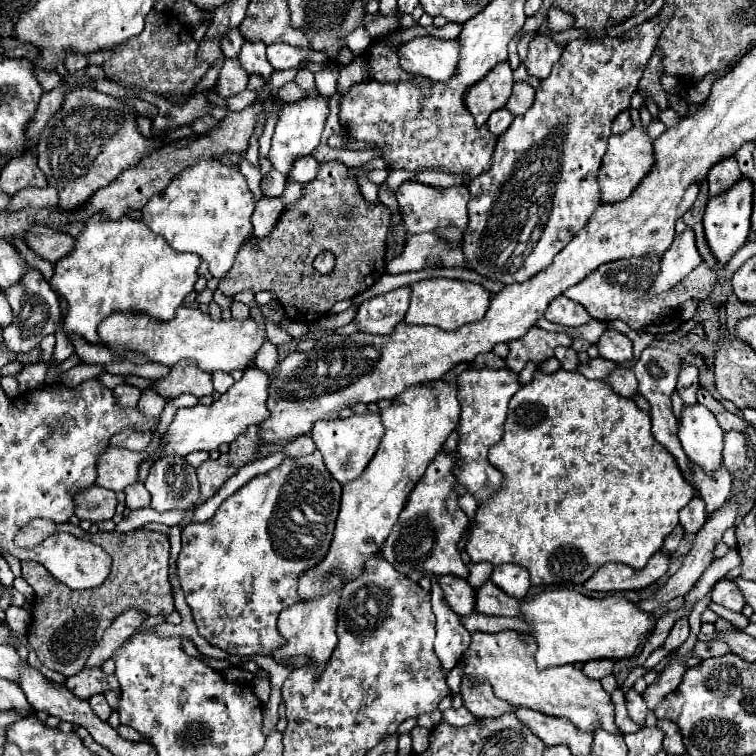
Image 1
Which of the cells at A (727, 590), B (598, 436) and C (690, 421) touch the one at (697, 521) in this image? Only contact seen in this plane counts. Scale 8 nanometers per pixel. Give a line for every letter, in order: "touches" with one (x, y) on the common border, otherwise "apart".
A: apart
B: touches (682, 508)
C: apart

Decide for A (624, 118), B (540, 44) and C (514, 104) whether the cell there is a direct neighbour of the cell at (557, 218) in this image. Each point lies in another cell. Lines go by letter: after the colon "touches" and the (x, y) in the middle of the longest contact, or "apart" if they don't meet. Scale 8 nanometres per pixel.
A: touches (614, 119)
B: touches (553, 64)
C: touches (530, 107)

